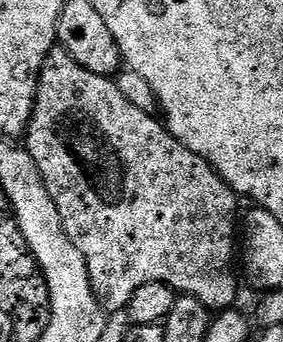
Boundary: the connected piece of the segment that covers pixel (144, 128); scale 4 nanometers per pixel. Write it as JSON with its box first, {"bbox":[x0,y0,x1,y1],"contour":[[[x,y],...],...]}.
{"bbox":[23,46,239,314],"contour":[[[55,46],[48,54],[45,56],[45,61],[41,67],[41,78],[39,80],[39,86],[37,87],[37,101],[33,107],[33,117],[29,123],[29,130],[25,133],[23,137],[24,147],[31,154],[31,158],[35,162],[35,166],[39,170],[39,174],[43,178],[43,182],[47,186],[47,190],[51,194],[51,198],[55,202],[57,207],[57,213],[59,218],[63,222],[63,230],[67,234],[67,238],[71,238],[71,242],[75,242],[75,246],[79,250],[79,254],[83,254],[83,258],[87,262],[87,270],[89,271],[89,277],[91,278],[91,286],[93,287],[93,293],[97,299],[98,304],[101,305],[102,309],[106,313],[112,314],[112,312],[124,313],[129,307],[131,302],[131,294],[135,294],[135,290],[139,290],[139,286],[147,286],[147,282],[163,282],[168,286],[168,288],[173,289],[174,293],[180,294],[182,296],[194,296],[199,298],[199,302],[203,302],[203,306],[207,306],[210,310],[229,310],[234,307],[233,304],[237,300],[237,276],[239,280],[239,272],[233,269],[233,255],[238,255],[239,240],[237,240],[233,235],[238,235],[239,232],[239,216],[237,220],[237,203],[239,203],[239,197],[236,192],[234,192],[232,186],[226,180],[217,173],[216,170],[212,168],[207,161],[204,160],[199,154],[195,154],[186,144],[179,142],[175,139],[171,133],[169,133],[168,128],[165,127],[164,123],[154,113],[144,112],[139,110],[139,106],[133,106],[131,102],[123,96],[123,90],[119,90],[116,79],[110,78],[108,76],[100,76],[99,74],[91,74],[91,70],[87,70],[83,66],[79,66],[79,62],[75,62],[75,58],[71,58],[71,54],[66,50],[66,48]]]}

